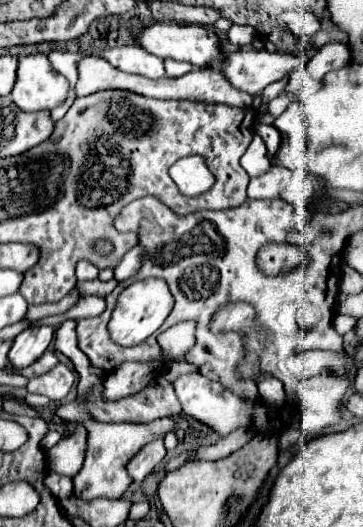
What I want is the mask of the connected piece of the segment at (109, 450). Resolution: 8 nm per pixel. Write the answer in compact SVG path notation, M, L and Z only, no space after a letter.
M88 397L84 399L76 399L72 403L60 405L58 407L58 415L62 419L72 419L80 425L86 427L88 431L88 449L86 449L86 459L82 469L76 473L76 477L72 479L74 483L74 495L80 499L96 499L96 497L108 497L108 499L118 499L126 493L128 485L132 483L128 471L126 471L126 463L154 437L164 437L168 431L174 429L174 423L170 417L164 419L156 419L152 423L146 425L134 425L134 423L100 423L96 421L88 407Z

